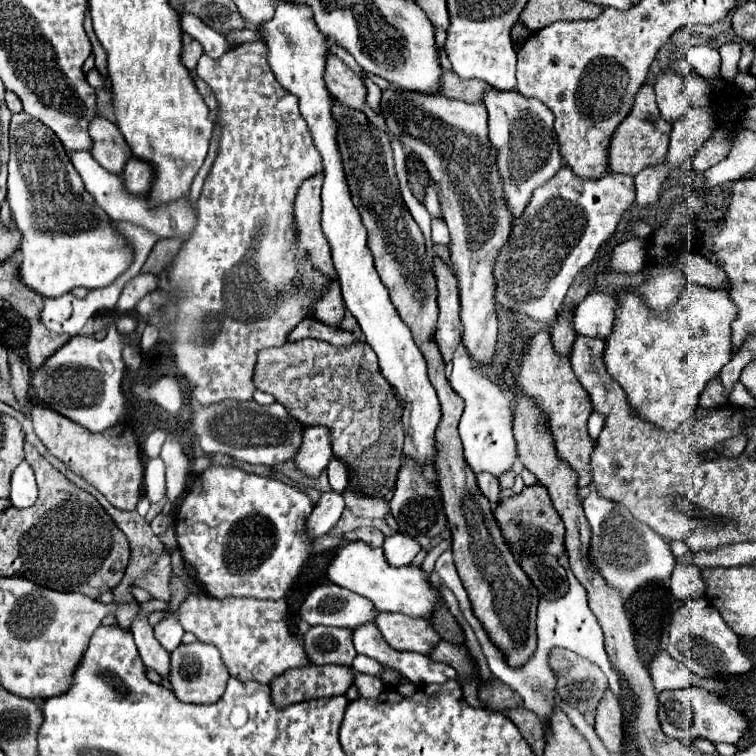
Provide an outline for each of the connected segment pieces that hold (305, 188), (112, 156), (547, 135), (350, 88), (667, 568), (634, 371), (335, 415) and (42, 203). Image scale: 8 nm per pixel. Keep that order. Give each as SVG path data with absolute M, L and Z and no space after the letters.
M315 174L307 178L297 192L295 200L295 220L299 226L299 242L301 248L309 252L309 258L315 268L325 272L327 276L335 276L335 268L331 262L331 252L327 248L327 238L321 230L321 184L323 174Z
M95 116L89 126L89 134L93 138L93 158L111 174L121 176L123 164L131 158L131 152L127 152L127 144L123 136L119 136L119 128L115 128L107 118Z
M487 88L487 92L483 92L483 102L489 112L489 140L497 148L497 166L503 176L505 198L513 216L519 218L527 200L531 200L531 192L535 192L539 184L551 180L551 176L563 166L557 132L553 128L553 112L545 108L541 100L497 88Z
M327 56L325 80L327 80L327 88L329 88L331 96L339 104L343 104L347 108L355 108L355 110L361 110L365 106L365 102L367 102L367 86L363 82L363 78L357 76L339 58Z
M595 488L585 496L583 508L593 530L591 560L611 586L615 586L623 596L629 596L647 582L669 580L677 558L665 538L647 528L647 524L635 520L635 516L631 516L631 512L623 508L623 504L603 500L603 496L595 492Z
M689 286L679 302L661 316L653 316L639 296L625 296L619 308L619 316L611 336L605 340L605 366L607 372L623 386L629 404L639 412L641 418L657 424L659 428L673 430L687 420L697 408L699 394L709 380L717 378L721 368L731 360L731 322L735 320L737 308L729 300L729 292L713 290L707 286Z
M299 340L291 342L281 348L267 348L257 354L257 368L255 368L255 386L263 392L269 392L281 402L293 418L297 418L305 426L327 426L331 428L331 442L333 454L351 470L349 488L357 492L365 492L371 496L385 496L389 488L395 488L397 470L403 462L403 406L399 404L391 384L383 380L383 374L377 366L375 352L365 344L359 342L351 348L335 348L321 340Z
M25 112L11 118L11 158L7 198L15 226L23 232L21 280L45 298L61 296L77 286L105 288L133 260L133 244L107 220L107 214L83 188L55 132Z

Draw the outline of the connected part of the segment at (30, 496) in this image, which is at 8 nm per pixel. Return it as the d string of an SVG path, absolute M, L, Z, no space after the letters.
M21 462L11 478L11 502L17 508L27 508L37 500L37 482L27 462Z

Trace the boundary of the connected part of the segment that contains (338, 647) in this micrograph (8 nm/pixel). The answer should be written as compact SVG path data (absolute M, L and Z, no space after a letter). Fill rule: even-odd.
M313 626L305 636L305 650L313 664L345 664L351 666L357 656L351 644L349 628L327 628Z

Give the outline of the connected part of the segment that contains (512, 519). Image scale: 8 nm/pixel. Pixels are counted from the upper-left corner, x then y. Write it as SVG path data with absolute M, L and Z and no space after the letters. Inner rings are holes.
M541 484L525 486L521 494L501 500L499 508L495 510L495 518L507 544L517 556L521 552L533 552L533 554L549 552L555 556L565 554L565 524L561 516L555 512L547 488L543 488Z

